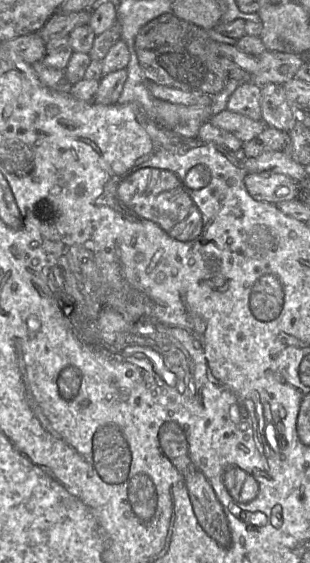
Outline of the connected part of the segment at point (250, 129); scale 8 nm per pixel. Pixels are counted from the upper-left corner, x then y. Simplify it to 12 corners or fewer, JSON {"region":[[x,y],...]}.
{"region":[[227,109],[208,121],[243,143],[267,126]]}

